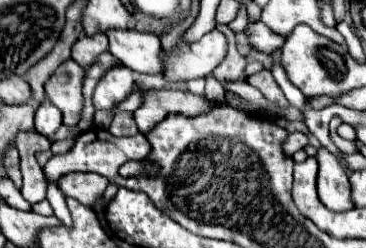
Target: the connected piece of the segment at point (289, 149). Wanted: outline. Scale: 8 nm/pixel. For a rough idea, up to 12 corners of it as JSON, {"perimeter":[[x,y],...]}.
{"perimeter":[[290,133],[284,143],[284,153],[294,155],[306,147],[304,133]]}

